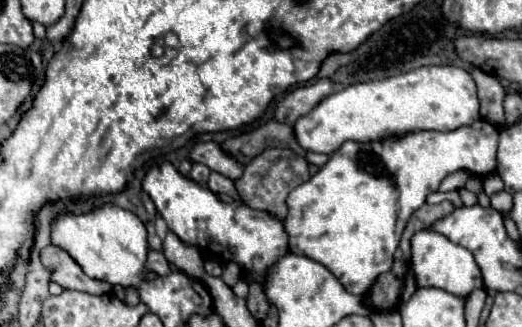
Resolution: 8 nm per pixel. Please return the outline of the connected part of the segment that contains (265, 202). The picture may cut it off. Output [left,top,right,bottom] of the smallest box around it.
[235,149,309,219]

